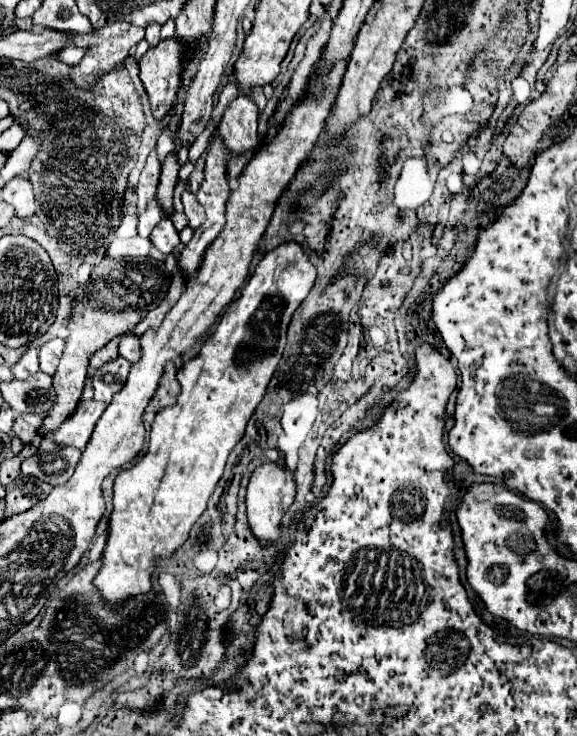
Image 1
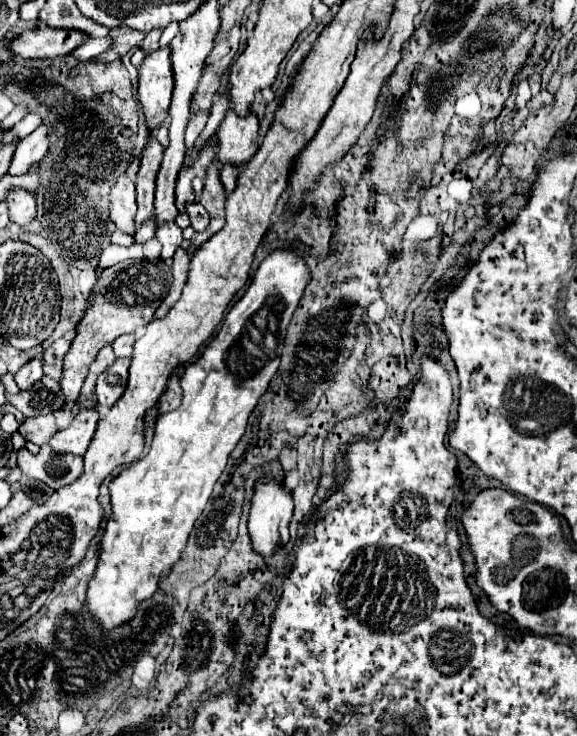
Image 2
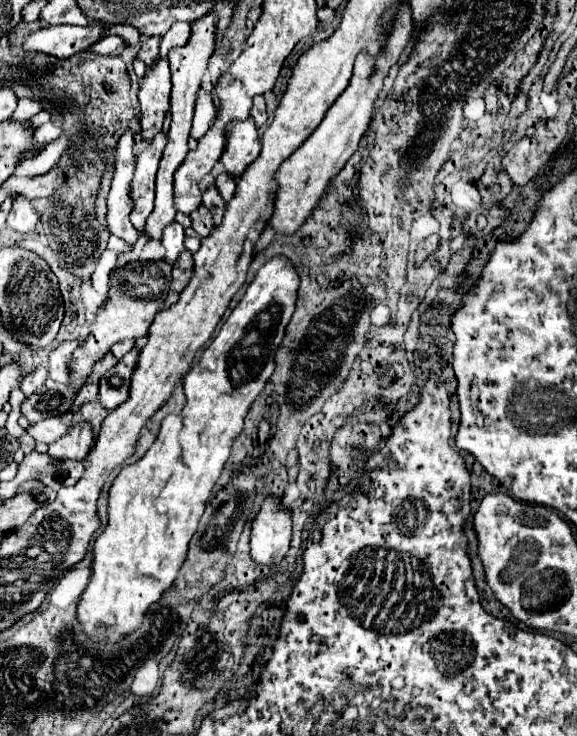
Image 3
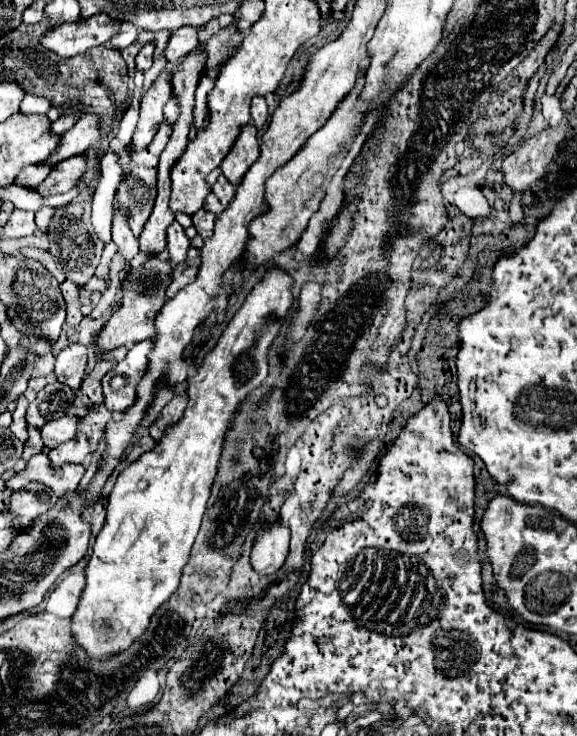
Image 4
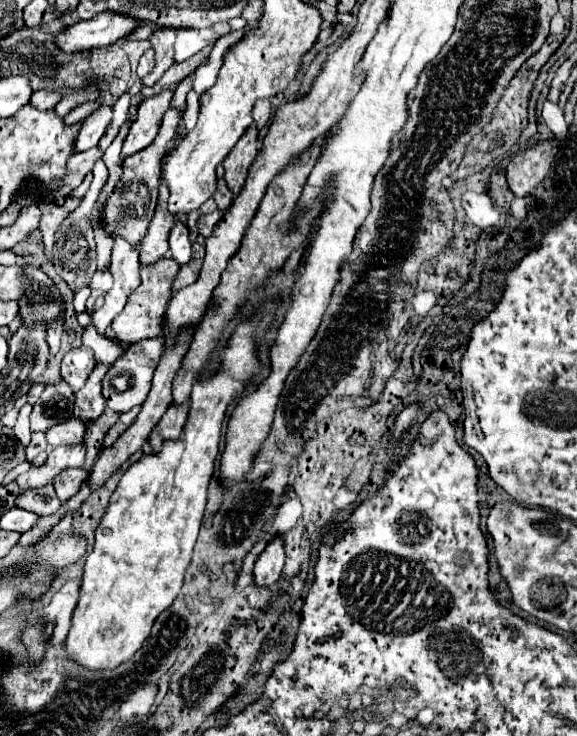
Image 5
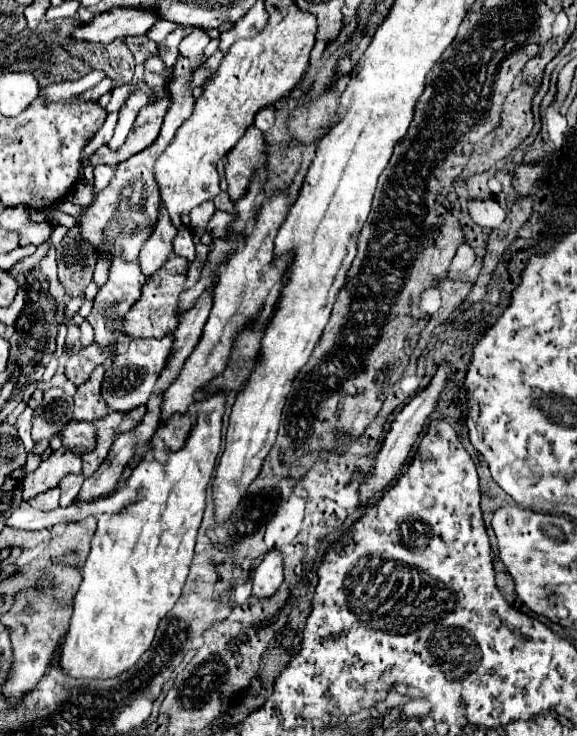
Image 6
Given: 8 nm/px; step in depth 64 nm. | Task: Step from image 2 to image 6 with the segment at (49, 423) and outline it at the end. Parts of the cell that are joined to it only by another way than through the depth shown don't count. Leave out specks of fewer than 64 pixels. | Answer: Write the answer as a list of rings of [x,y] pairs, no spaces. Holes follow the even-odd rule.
[[[70,422],[60,434],[64,446],[72,448],[78,456],[96,448],[96,428],[90,422]]]

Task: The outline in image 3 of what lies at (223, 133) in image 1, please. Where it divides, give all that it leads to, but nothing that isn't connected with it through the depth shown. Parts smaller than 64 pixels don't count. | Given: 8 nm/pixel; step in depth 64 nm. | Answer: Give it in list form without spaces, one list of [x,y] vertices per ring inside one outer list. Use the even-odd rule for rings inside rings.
[[[234,120],[230,128],[226,128],[226,150],[220,158],[226,172],[234,178],[240,178],[242,172],[258,158],[260,152],[260,140],[258,130],[254,126],[254,120]]]

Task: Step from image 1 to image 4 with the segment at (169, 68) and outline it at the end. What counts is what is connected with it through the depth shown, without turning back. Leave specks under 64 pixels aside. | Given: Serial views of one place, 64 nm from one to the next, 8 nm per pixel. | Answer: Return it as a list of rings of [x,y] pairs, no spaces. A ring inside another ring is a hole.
[[[164,70],[140,102],[140,120],[134,130],[132,142],[130,142],[132,150],[144,150],[152,142],[152,138],[158,132],[158,126],[164,118],[162,108],[170,98],[172,98],[172,84]]]

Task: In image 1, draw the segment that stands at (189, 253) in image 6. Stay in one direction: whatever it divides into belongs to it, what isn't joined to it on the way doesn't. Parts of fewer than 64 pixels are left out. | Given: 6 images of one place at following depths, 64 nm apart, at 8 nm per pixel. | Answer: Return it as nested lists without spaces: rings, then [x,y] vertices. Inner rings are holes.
[[[162,216],[160,224],[152,230],[152,242],[156,244],[156,248],[164,254],[164,256],[170,256],[170,252],[180,244],[180,238],[178,238],[178,230],[174,228],[172,220]]]

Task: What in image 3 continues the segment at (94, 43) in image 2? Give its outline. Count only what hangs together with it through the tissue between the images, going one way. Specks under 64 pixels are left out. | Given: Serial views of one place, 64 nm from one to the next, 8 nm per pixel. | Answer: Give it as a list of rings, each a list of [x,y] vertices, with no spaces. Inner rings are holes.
[[[104,36],[104,40],[100,40],[96,46],[92,46],[92,52],[100,52],[100,54],[114,54],[118,46],[122,46],[124,40],[122,36]]]

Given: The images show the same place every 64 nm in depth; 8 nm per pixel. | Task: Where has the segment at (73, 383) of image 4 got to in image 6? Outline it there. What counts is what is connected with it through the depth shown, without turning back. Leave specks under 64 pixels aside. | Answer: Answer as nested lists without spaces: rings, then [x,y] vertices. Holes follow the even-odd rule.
[[[116,256],[116,260],[112,262],[112,268],[110,268],[108,282],[98,290],[98,294],[94,298],[94,308],[92,308],[90,316],[86,318],[92,324],[92,328],[94,328],[94,342],[90,346],[82,348],[78,352],[78,358],[74,354],[66,362],[66,376],[68,376],[70,382],[74,382],[76,386],[84,384],[96,366],[102,366],[102,364],[110,362],[110,358],[116,354],[118,342],[126,338],[126,332],[122,330],[126,312],[130,312],[130,308],[138,302],[138,296],[140,296],[144,280],[146,278],[140,272],[138,262],[124,262],[120,256]]]

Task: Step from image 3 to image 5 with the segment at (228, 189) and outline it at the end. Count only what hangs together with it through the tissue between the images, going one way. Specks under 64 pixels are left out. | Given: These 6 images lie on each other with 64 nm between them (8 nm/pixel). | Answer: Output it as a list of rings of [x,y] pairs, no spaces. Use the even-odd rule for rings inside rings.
[[[220,178],[220,184],[218,184],[218,190],[216,190],[216,194],[214,194],[214,200],[216,200],[216,204],[218,204],[218,208],[220,208],[222,212],[226,212],[226,210],[230,208],[232,200],[234,200],[232,192],[228,192],[228,188],[226,188],[226,184],[224,184],[222,178]]]

